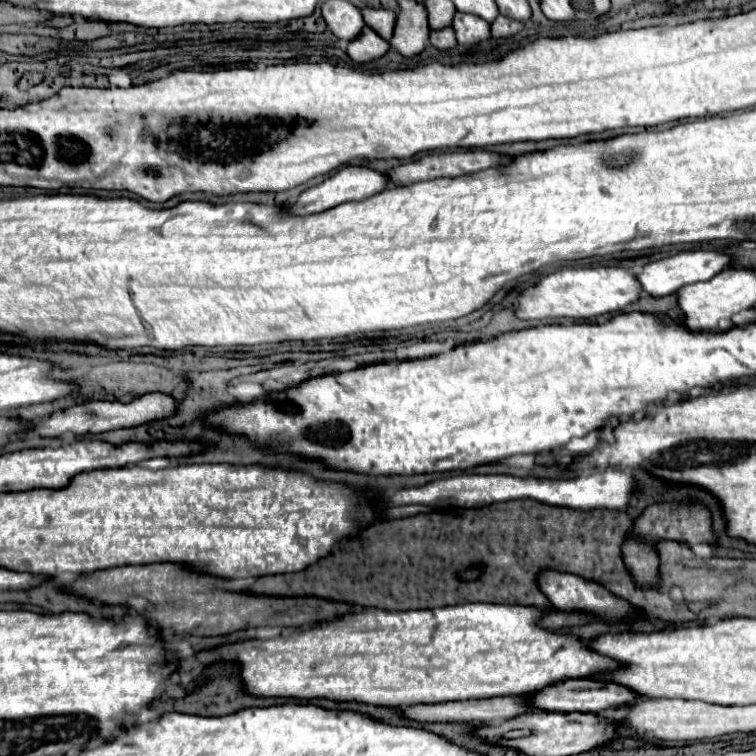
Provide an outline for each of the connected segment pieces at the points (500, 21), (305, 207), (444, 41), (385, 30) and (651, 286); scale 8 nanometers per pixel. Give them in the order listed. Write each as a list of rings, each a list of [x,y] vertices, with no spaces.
[[[499,15],[499,17],[491,23],[491,35],[493,35],[493,39],[513,37],[513,35],[517,35],[521,29],[523,29],[523,23],[513,21],[513,19],[509,19],[509,17],[503,17],[503,15]]]
[[[349,165],[349,167],[343,167],[341,171],[337,171],[333,177],[327,177],[321,185],[315,185],[315,187],[303,191],[299,195],[299,199],[291,205],[289,211],[293,211],[295,215],[311,215],[311,213],[331,209],[331,207],[345,203],[345,201],[367,199],[367,195],[375,195],[387,187],[393,187],[393,183],[385,171],[377,171],[377,169],[371,169],[365,165]]]
[[[451,27],[447,29],[441,29],[441,31],[431,31],[431,45],[437,47],[439,51],[449,51],[457,45],[457,39],[455,39],[455,33]]]
[[[363,9],[363,19],[365,23],[375,29],[385,41],[391,39],[393,35],[393,27],[395,27],[395,19],[397,19],[397,13],[391,11],[391,9]]]
[[[705,249],[681,251],[681,253],[671,255],[667,259],[645,265],[643,273],[639,273],[639,281],[641,281],[641,287],[643,287],[645,293],[649,293],[653,297],[663,297],[663,295],[677,293],[681,287],[685,287],[689,283],[707,281],[707,279],[715,277],[719,271],[723,271],[731,265],[733,265],[733,255],[725,255],[721,251],[705,251]]]

